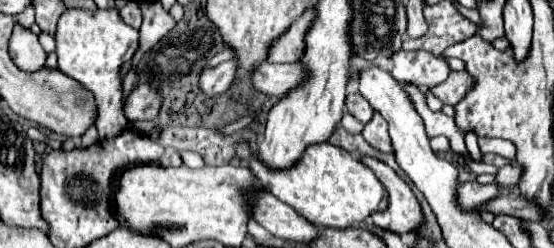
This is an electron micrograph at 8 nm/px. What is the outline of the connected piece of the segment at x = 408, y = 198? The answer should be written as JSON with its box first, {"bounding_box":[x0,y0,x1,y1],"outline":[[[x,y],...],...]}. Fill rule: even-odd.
{"bounding_box":[359,154,423,232],"outline":[[[359,154],[359,160],[365,162],[365,166],[369,166],[373,170],[373,174],[379,178],[379,182],[389,192],[389,206],[377,214],[371,214],[373,224],[393,230],[393,232],[417,230],[419,224],[423,222],[423,214],[421,214],[419,202],[417,202],[415,194],[411,192],[411,188],[407,186],[407,182],[403,182],[395,174],[393,168],[389,168],[387,164],[383,164],[381,160],[377,160],[373,156]]]}

